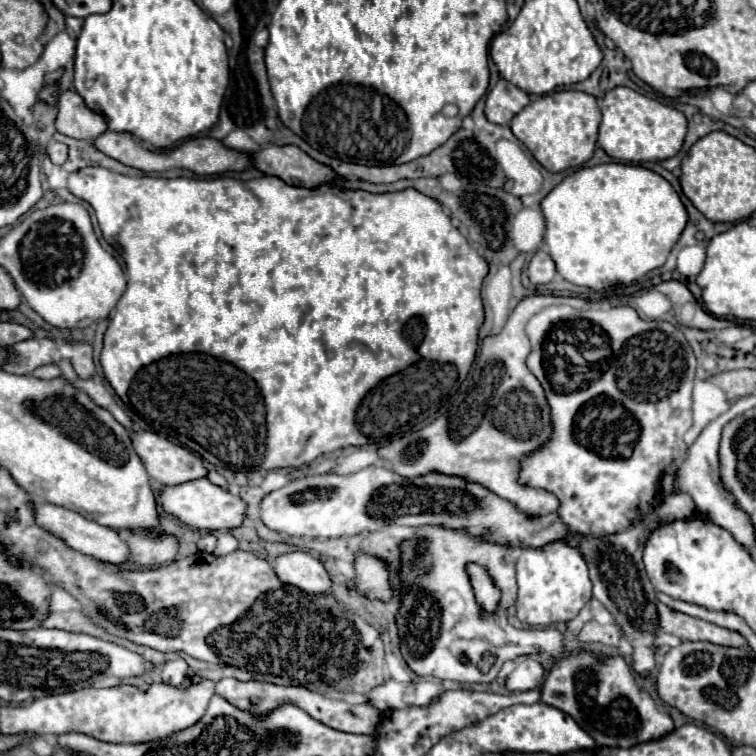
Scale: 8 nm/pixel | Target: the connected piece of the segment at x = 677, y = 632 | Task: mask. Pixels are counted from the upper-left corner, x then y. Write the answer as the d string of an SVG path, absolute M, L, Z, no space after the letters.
M662 602L656 604L656 610L658 610L660 630L674 634L680 640L702 640L702 642L712 642L712 644L720 644L720 646L732 646L732 648L746 646L744 636L740 636L738 632L732 632L732 630L720 628L716 624L710 624L706 620L676 612Z

